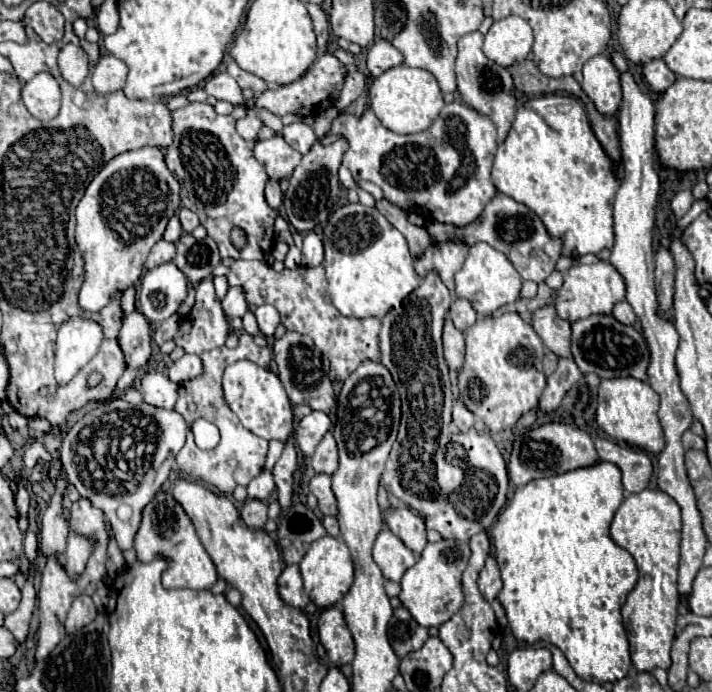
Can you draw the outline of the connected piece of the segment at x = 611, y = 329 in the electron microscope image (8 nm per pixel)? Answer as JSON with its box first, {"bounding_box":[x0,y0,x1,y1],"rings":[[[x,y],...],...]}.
{"bounding_box":[571,315,651,381],"rings":[[[591,315],[571,323],[571,357],[581,373],[595,373],[601,379],[633,375],[635,379],[647,381],[651,351],[643,333],[633,325],[623,325],[613,315]]]}

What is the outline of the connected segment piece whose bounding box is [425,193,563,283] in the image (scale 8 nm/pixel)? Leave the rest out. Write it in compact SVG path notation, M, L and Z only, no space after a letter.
M497 193L493 197L493 201L489 201L489 205L485 205L479 219L465 227L429 221L425 225L425 229L429 231L433 241L457 241L457 243L467 243L467 245L475 245L477 241L483 241L483 243L499 249L501 253L505 253L507 259L517 269L517 273L523 279L529 279L535 283L541 283L549 277L549 275L545 275L545 269L555 269L555 263L561 257L561 249L563 249L563 241L549 235L549 231L545 229L543 221L537 217L537 213L533 213L529 207L525 207L523 203L517 203L515 199L511 199L503 193Z

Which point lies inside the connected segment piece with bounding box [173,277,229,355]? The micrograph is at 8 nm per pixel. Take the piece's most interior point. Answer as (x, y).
(206, 327)

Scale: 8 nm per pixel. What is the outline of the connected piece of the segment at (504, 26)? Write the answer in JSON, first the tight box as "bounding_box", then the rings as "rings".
{"bounding_box":[483,17,533,67],"rings":[[[505,17],[495,21],[485,35],[483,53],[501,67],[511,67],[525,61],[531,53],[533,29],[521,17]]]}

